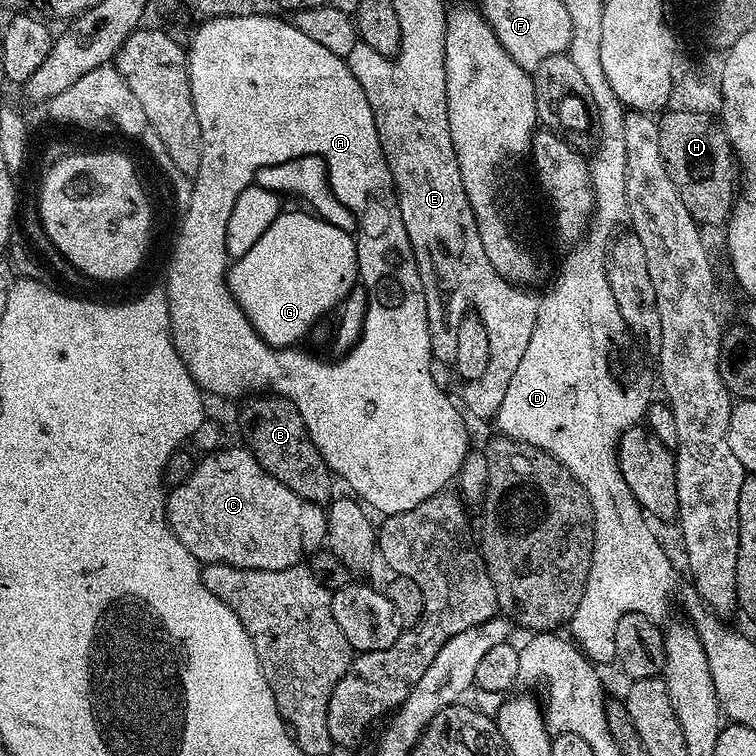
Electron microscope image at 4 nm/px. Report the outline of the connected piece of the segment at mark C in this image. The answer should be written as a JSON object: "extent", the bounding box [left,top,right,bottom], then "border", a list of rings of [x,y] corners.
{"extent":[166,447,328,570],"border":[[[221,447],[215,452],[209,452],[197,463],[195,470],[190,474],[190,478],[186,478],[182,483],[175,485],[167,493],[166,503],[168,505],[168,525],[174,530],[174,534],[178,538],[178,542],[182,542],[182,546],[186,546],[186,550],[190,550],[190,554],[194,554],[194,558],[204,564],[229,564],[230,566],[238,566],[239,568],[249,568],[250,570],[286,570],[294,568],[305,563],[304,560],[311,552],[316,552],[319,548],[323,549],[326,544],[328,535],[328,517],[325,509],[318,504],[311,504],[310,501],[302,499],[298,494],[294,494],[294,490],[290,490],[290,486],[282,486],[282,482],[278,482],[278,478],[271,476],[262,465],[256,461],[256,455],[249,452],[247,447],[240,448]]]}

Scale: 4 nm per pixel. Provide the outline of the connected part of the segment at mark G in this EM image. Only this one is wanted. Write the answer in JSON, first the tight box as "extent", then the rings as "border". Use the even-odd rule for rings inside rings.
{"extent":[226,211,360,348],"border":[[[281,211],[266,232],[247,250],[233,259],[226,273],[226,287],[246,314],[250,326],[272,348],[293,347],[331,308],[339,309],[356,287],[360,278],[360,263],[356,237],[351,232],[331,225],[320,215],[306,212]]]}

